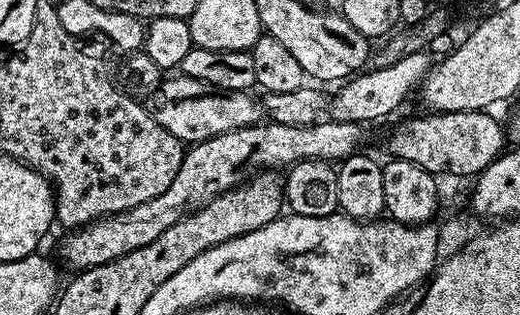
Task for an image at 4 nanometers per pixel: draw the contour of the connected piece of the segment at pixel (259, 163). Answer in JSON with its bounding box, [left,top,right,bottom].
[58,121,364,273]

